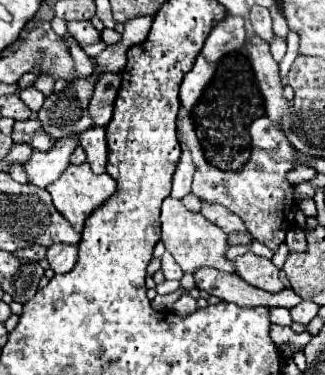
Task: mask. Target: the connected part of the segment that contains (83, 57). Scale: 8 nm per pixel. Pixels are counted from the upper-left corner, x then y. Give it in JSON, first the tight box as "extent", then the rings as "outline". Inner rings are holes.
{"extent":[64,34,93,78],"outline":[[[66,34],[64,40],[71,43],[70,53],[74,60],[75,72],[81,73],[81,78],[87,78],[93,73],[91,58],[78,46],[76,40],[70,34]]]}

